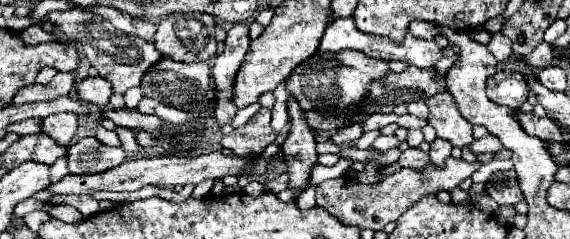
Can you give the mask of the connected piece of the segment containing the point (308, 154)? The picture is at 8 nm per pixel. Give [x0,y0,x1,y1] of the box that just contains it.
[282,95,316,189]

